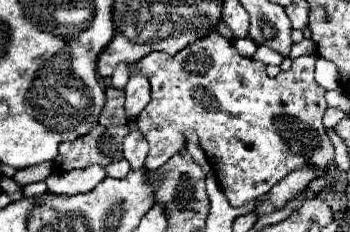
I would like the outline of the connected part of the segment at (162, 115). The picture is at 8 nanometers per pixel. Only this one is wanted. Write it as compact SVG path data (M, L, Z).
M210 33L210 37L186 45L176 55L158 51L146 55L144 61L128 65L130 71L144 73L152 85L152 99L136 121L136 127L142 131L150 145L146 167L162 167L172 155L186 147L184 133L188 129L194 129L198 133L200 147L210 159L210 167L216 173L220 189L233 207L243 206L246 201L268 193L282 177L286 177L294 169L332 169L334 147L326 137L326 129L322 125L324 111L328 109L324 101L326 91L314 81L314 63L316 55L304 55L294 59L288 71L280 71L276 77L268 77L264 63L238 55L236 47L220 33Z

